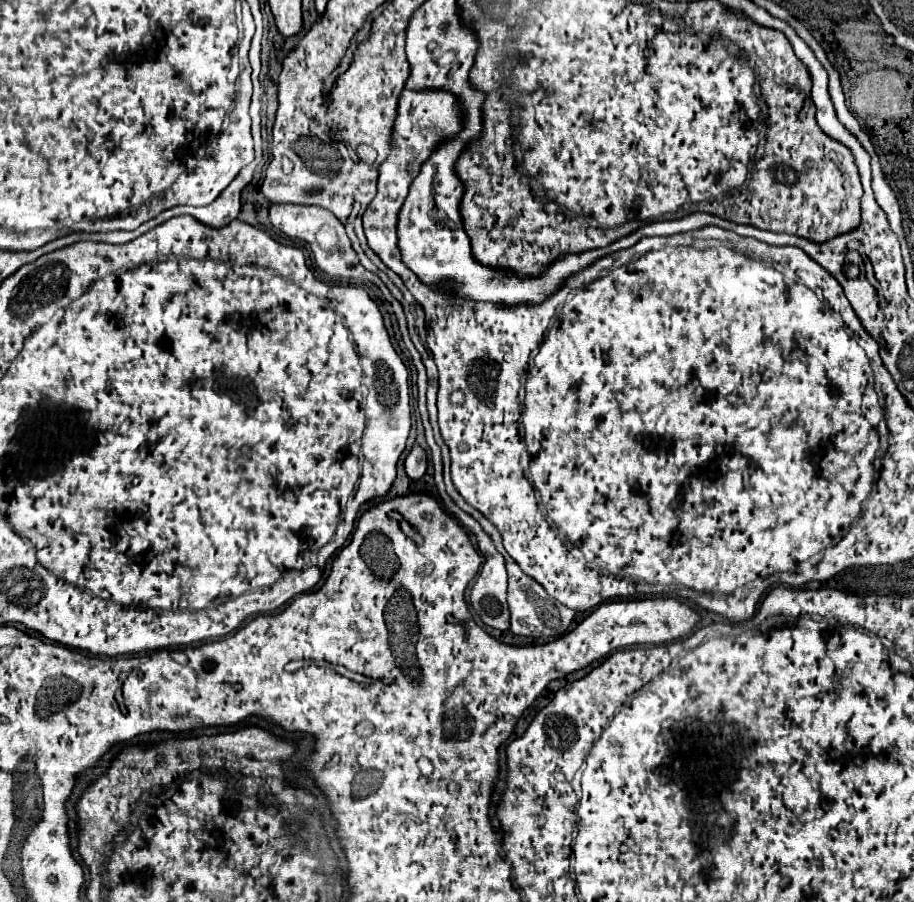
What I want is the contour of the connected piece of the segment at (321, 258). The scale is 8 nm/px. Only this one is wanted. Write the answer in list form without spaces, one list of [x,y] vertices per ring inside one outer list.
[[[271,204],[269,208],[269,218],[271,218],[271,224],[281,230],[287,238],[291,240],[305,240],[311,250],[313,256],[315,256],[316,266],[319,266],[325,274],[329,276],[339,276],[339,278],[363,278],[363,280],[371,280],[375,282],[383,294],[385,294],[385,300],[393,306],[393,312],[397,316],[397,322],[399,322],[399,330],[401,330],[401,336],[403,336],[403,342],[407,346],[407,350],[411,352],[411,356],[419,354],[417,348],[413,346],[411,338],[409,338],[409,332],[407,332],[407,322],[405,322],[405,314],[403,314],[403,308],[401,304],[391,296],[391,292],[385,288],[385,284],[375,276],[371,274],[369,270],[365,270],[361,264],[359,264],[359,258],[355,254],[355,250],[351,248],[351,240],[347,238],[345,234],[345,228],[343,224],[327,210],[319,208],[319,206],[297,206],[297,204]]]

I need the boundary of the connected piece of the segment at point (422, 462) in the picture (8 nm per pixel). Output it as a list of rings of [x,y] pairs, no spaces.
[[[413,446],[405,458],[405,470],[411,480],[419,480],[427,470],[427,454],[421,446]]]

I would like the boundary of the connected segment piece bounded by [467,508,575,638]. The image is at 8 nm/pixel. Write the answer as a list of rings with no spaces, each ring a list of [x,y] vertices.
[[[469,508],[467,512],[483,526],[483,530],[485,530],[485,532],[491,536],[491,540],[495,542],[495,548],[497,548],[497,550],[505,556],[505,560],[507,560],[507,574],[509,574],[509,596],[507,596],[507,600],[509,600],[509,610],[511,610],[511,632],[513,632],[513,634],[519,634],[519,636],[531,636],[531,638],[541,638],[541,636],[545,636],[545,638],[559,638],[559,636],[563,636],[563,634],[569,630],[569,626],[571,626],[571,622],[573,622],[573,618],[575,618],[575,610],[565,608],[563,604],[555,602],[531,576],[527,576],[527,574],[519,568],[519,564],[505,552],[497,528],[495,528],[481,512],[477,512],[475,508]]]

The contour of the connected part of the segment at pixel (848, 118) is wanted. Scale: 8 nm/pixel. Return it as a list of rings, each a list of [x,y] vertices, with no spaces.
[[[839,82],[839,94],[831,94],[831,100],[833,102],[839,102],[839,106],[835,106],[835,110],[837,110],[837,118],[845,124],[845,128],[847,130],[851,130],[859,140],[861,140],[861,144],[863,144],[863,148],[871,154],[871,138],[869,138],[869,134],[867,134],[867,130],[857,122],[857,118],[849,112],[849,108],[845,106],[845,96],[843,96],[843,88],[841,88],[841,82]]]

